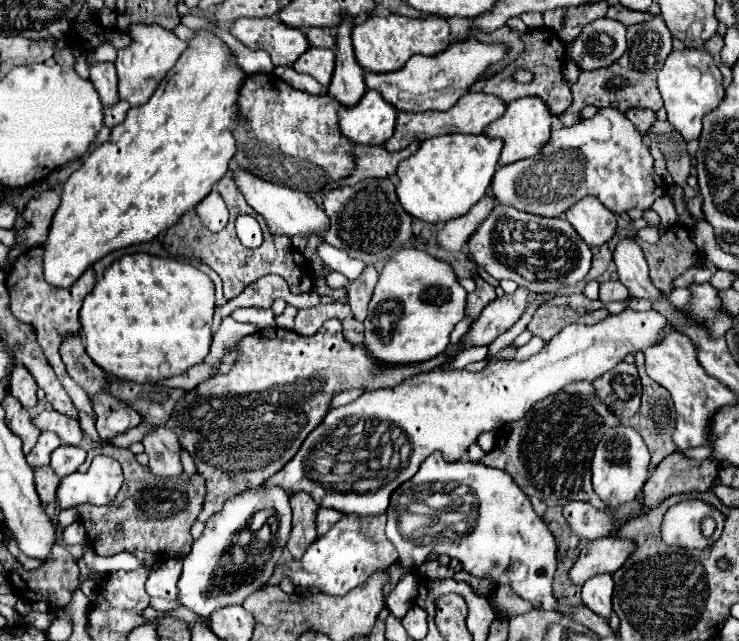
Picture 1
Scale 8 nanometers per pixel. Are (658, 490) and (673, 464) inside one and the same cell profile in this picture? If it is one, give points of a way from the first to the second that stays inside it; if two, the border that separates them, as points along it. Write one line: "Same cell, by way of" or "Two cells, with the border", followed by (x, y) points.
Same cell, by way of (664, 475)

